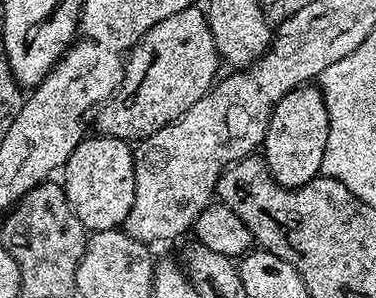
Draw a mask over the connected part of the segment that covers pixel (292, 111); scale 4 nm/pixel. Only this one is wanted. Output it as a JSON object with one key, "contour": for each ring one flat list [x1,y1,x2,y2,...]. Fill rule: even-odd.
{"contour":[[317,86,291,88,273,110,269,130,261,145,271,177,283,188,300,188,323,171,325,142,329,142,329,110]]}

